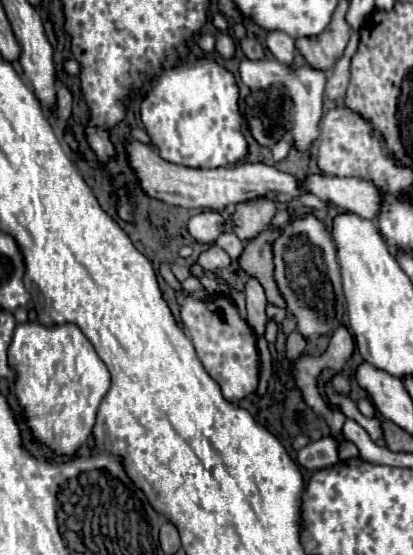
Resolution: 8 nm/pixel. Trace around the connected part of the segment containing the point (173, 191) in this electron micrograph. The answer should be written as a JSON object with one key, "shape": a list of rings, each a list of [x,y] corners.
{"shape":[[[129,141],[127,151],[129,163],[139,177],[141,189],[149,197],[167,201],[171,205],[187,209],[221,211],[231,203],[243,203],[263,195],[271,195],[273,199],[279,201],[291,201],[299,195],[297,181],[293,175],[277,171],[275,167],[263,163],[237,163],[231,167],[217,167],[217,169],[193,169],[193,167],[179,167],[177,163],[167,163],[163,157],[159,157],[157,151],[139,141]]]}

